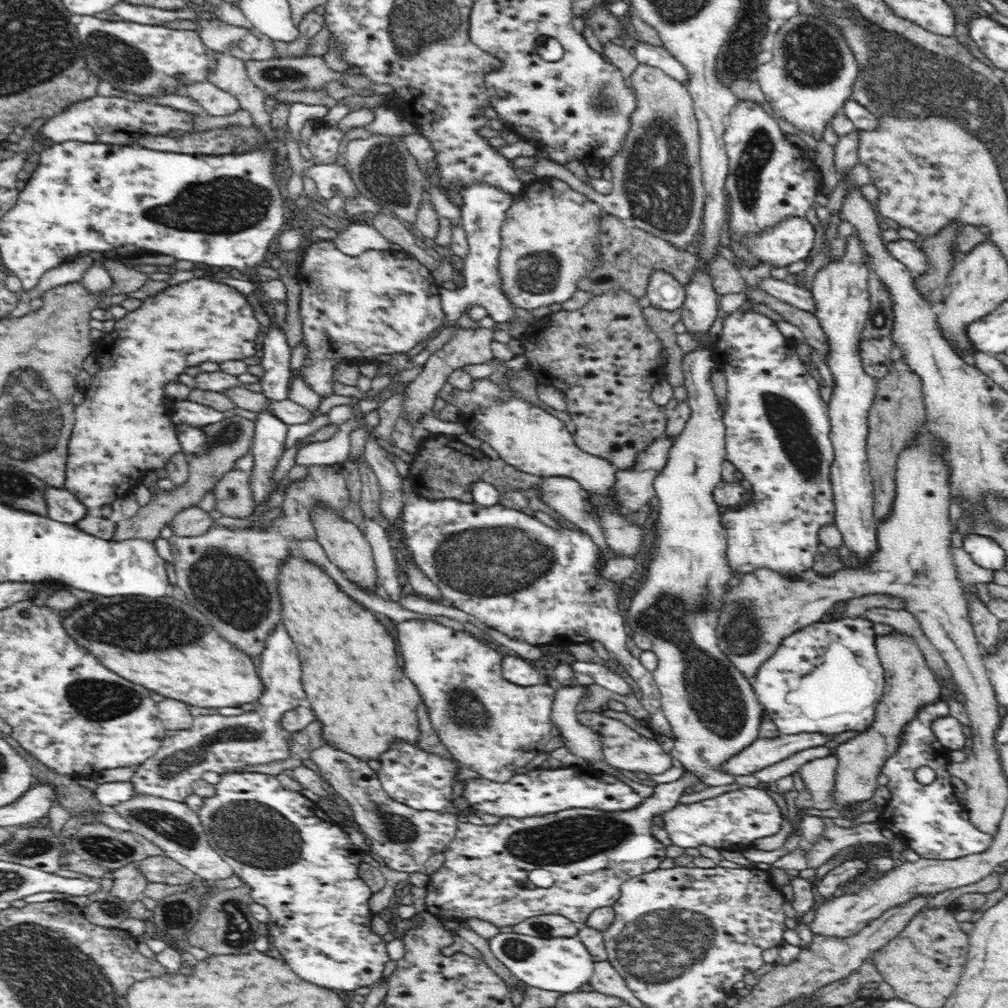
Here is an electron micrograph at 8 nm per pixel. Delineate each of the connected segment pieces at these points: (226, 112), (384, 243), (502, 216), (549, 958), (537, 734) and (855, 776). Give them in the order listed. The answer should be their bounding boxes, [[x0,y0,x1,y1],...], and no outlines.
[[184,81,241,116],[331,223,392,257],[439,182,514,327],[489,933,594,993],[397,619,556,783],[834,631,942,810]]

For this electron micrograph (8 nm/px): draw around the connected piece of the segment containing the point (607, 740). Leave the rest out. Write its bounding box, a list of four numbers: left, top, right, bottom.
[576,711,672,774]

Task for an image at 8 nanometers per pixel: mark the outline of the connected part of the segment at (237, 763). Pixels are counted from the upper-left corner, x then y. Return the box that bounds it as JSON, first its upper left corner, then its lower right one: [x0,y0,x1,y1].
[130,622,307,803]

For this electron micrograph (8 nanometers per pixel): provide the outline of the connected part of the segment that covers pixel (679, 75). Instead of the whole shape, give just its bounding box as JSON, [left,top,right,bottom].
[633,41,689,86]

